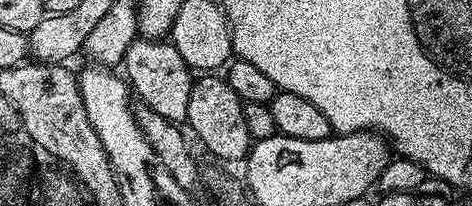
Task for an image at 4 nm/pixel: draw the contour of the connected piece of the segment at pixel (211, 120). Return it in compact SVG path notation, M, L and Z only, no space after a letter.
M208 72L197 77L192 84L190 92L190 108L186 119L187 125L192 125L196 138L216 158L224 162L236 162L247 159L249 150L254 143L250 132L246 130L246 116L244 103L230 88L230 84L223 77Z

